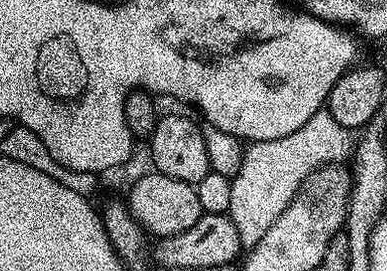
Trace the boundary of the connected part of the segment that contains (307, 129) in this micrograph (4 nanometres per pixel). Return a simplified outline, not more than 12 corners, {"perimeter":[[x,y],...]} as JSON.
{"perimeter":[[325,107],[283,139],[252,142],[227,214],[253,249],[350,130]]}

